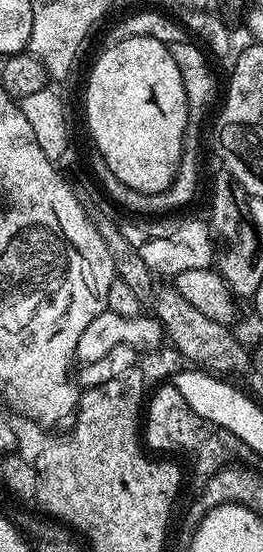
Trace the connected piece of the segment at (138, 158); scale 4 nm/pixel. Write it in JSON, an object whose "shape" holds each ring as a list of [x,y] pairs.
{"shape":[[[139,36],[129,37],[120,43],[111,43],[95,59],[95,64],[91,67],[91,76],[87,79],[87,127],[91,130],[91,135],[95,138],[95,143],[99,146],[98,154],[113,169],[113,173],[125,185],[129,185],[135,191],[142,191],[145,195],[153,195],[156,191],[163,191],[173,181],[175,172],[179,170],[179,161],[183,157],[183,135],[186,133],[187,125],[187,99],[185,81],[182,80],[181,71],[177,67],[177,62],[173,59],[168,44],[153,37]]]}

